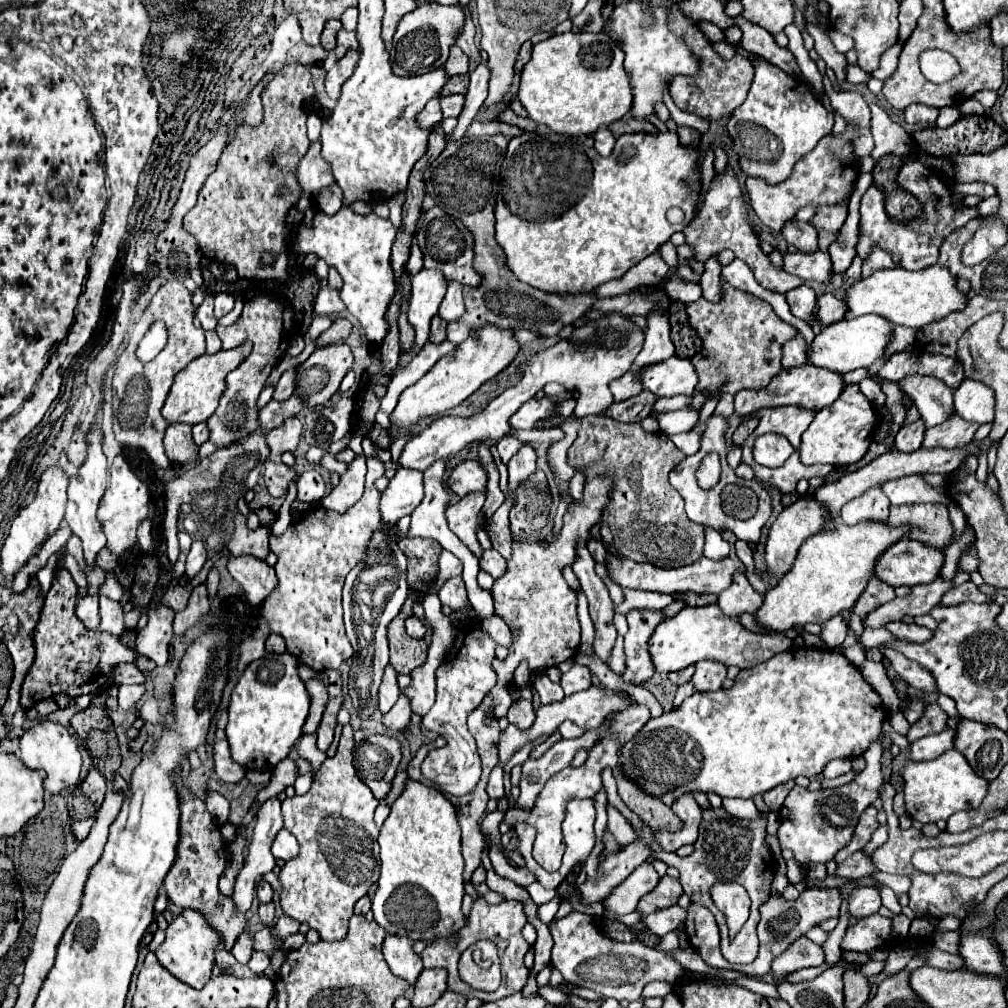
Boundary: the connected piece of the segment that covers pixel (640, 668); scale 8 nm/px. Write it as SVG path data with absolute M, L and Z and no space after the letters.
M631 611L627 613L629 631L625 635L625 671L621 679L631 685L641 685L653 677L655 669L647 655L647 639L663 621L661 611Z

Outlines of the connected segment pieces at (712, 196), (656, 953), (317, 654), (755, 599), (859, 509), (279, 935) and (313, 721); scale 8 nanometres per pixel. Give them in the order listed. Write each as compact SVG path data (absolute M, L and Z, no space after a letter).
M727 169L725 175L721 175L721 179L711 183L711 189L705 195L705 203L701 207L701 213L687 225L685 237L687 237L687 243L691 243L695 247L695 259L699 259L699 261L709 259L711 255L717 255L723 249L731 249L737 259L743 259L753 269L755 279L769 291L785 293L785 291L791 291L791 289L801 287L805 283L803 279L789 275L779 267L773 267L769 263L769 257L759 249L759 239L757 239L751 223L747 221L745 201L743 201L737 177L731 169Z
M573 911L567 917L553 921L549 929L555 939L551 951L551 967L561 971L565 983L593 989L603 997L613 997L617 1001L641 1001L643 987L649 981L669 981L675 985L683 975L681 965L667 957L663 951L647 947L639 941L619 943L603 935L593 925L593 917L587 913Z
M377 457L367 459L367 483L363 497L343 515L319 507L297 521L281 535L271 535L271 551L277 555L275 571L279 585L261 603L261 615L273 633L283 635L287 651L315 671L337 669L353 655L353 647L345 635L341 591L347 573L363 559L373 533L383 527L379 513L381 493L373 481L383 475L383 463Z
M743 571L733 573L731 585L719 593L717 605L727 617L737 617L739 613L755 613L761 607L763 595L759 595L747 581Z
M881 487L865 491L859 499L853 499L841 509L841 521L845 525L855 525L863 521L885 523L887 519L889 519L889 499L883 495Z
M281 915L271 927L263 927L255 933L253 949L263 951L267 955L275 955L277 951L283 949L285 939L297 931L299 931L299 921L289 915Z
M317 679L305 681L305 687L309 691L311 709L309 709L309 717L307 717L307 723L305 723L303 731L305 733L315 733L317 727L319 727L319 723L321 723L321 715L325 711L325 705L327 705L327 689Z

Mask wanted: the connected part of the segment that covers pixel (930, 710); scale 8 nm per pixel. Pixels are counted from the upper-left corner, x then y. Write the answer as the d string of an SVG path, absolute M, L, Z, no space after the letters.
M937 703L929 705L925 709L925 715L915 725L911 725L911 729L907 733L907 741L913 743L913 741L917 741L917 739L921 739L925 735L935 735L935 733L943 731L945 721L947 721L947 715L939 709L939 705Z

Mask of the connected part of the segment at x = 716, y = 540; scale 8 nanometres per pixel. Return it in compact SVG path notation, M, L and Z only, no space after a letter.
M705 527L705 551L703 551L705 557L719 561L729 555L729 549L731 549L729 543L721 537L719 531L715 531L713 527Z

